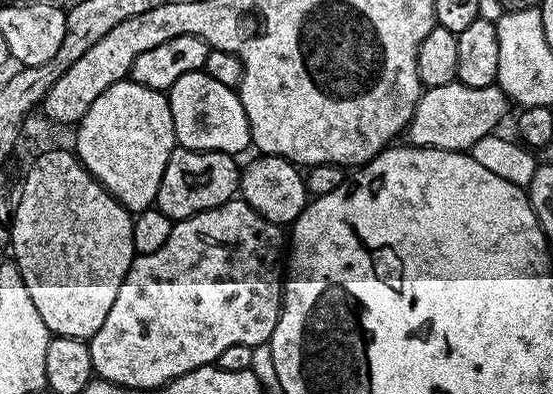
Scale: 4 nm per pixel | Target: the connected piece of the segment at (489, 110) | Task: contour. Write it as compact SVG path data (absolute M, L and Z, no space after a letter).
M454 82L450 85L438 85L427 88L421 94L418 105L414 109L414 117L408 122L406 139L413 147L433 147L434 149L446 149L447 151L471 152L472 147L487 135L497 130L496 126L504 119L504 114L510 108L510 100L504 90L498 86L471 87Z

